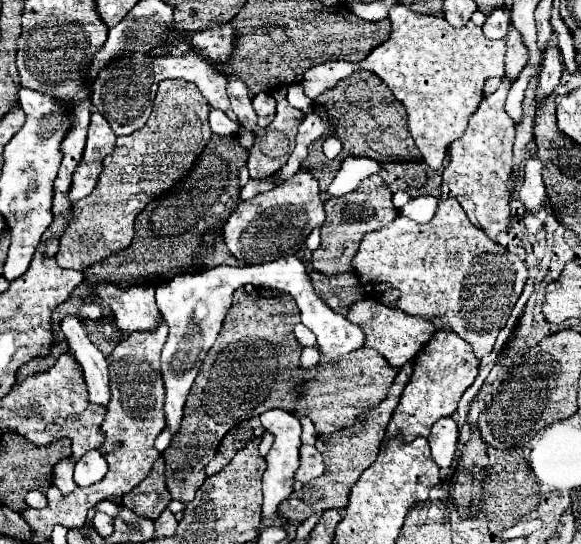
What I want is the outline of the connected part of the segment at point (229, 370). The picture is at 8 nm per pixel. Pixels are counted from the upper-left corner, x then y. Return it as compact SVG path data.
M255 288L251 294L243 290L233 294L233 304L223 320L219 338L207 352L191 386L179 432L173 436L171 448L163 452L167 490L173 500L183 504L193 500L197 488L207 478L205 464L213 460L221 438L247 418L281 408L297 418L309 416L317 426L317 434L331 434L355 424L357 414L373 408L387 396L399 370L391 368L379 352L369 348L343 356L331 368L317 364L311 370L301 370L301 344L293 336L297 322L301 322L299 308L287 292Z

